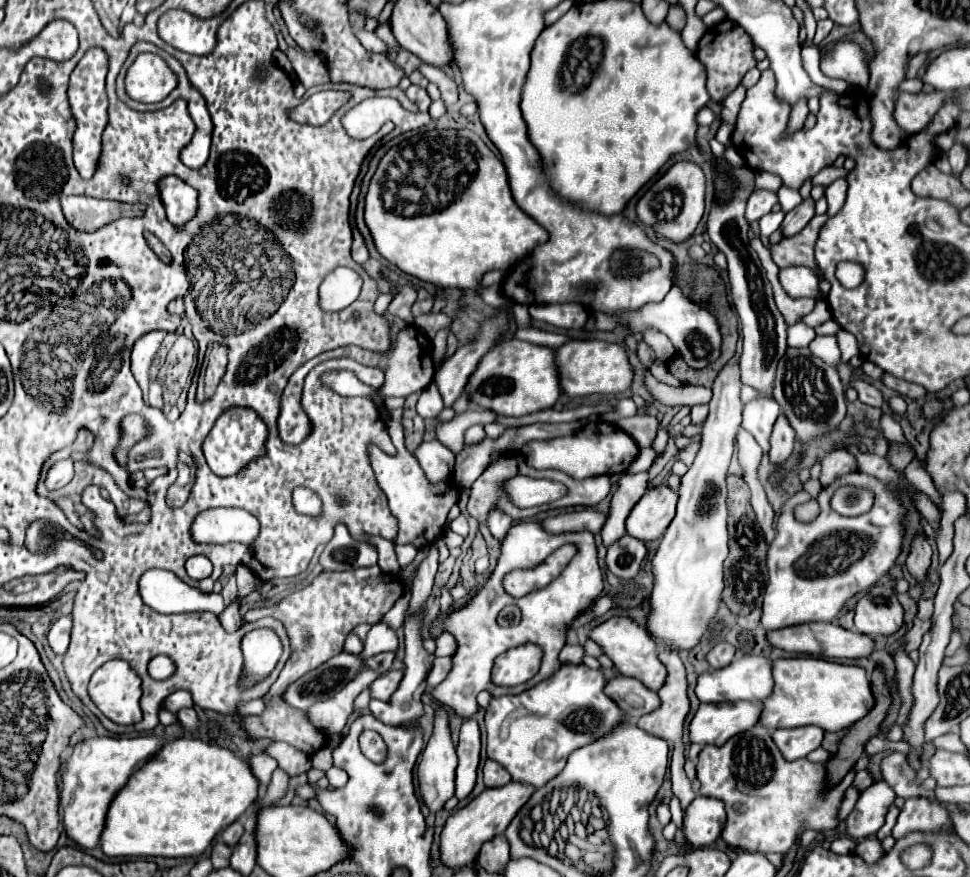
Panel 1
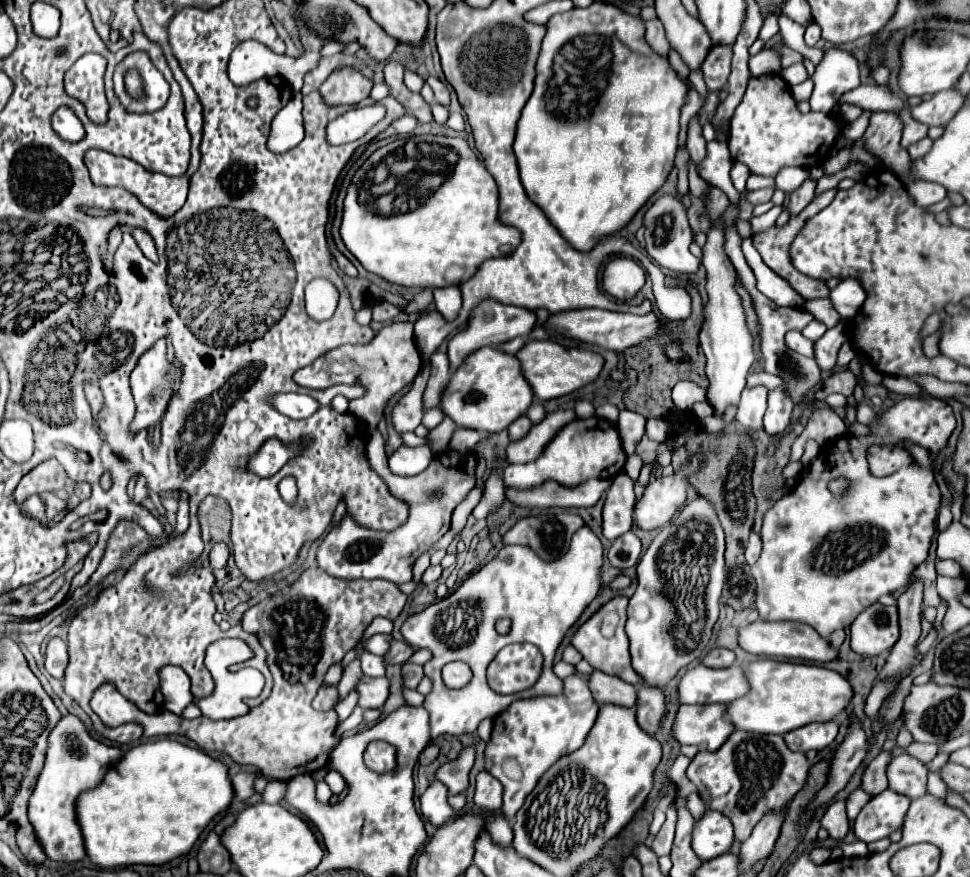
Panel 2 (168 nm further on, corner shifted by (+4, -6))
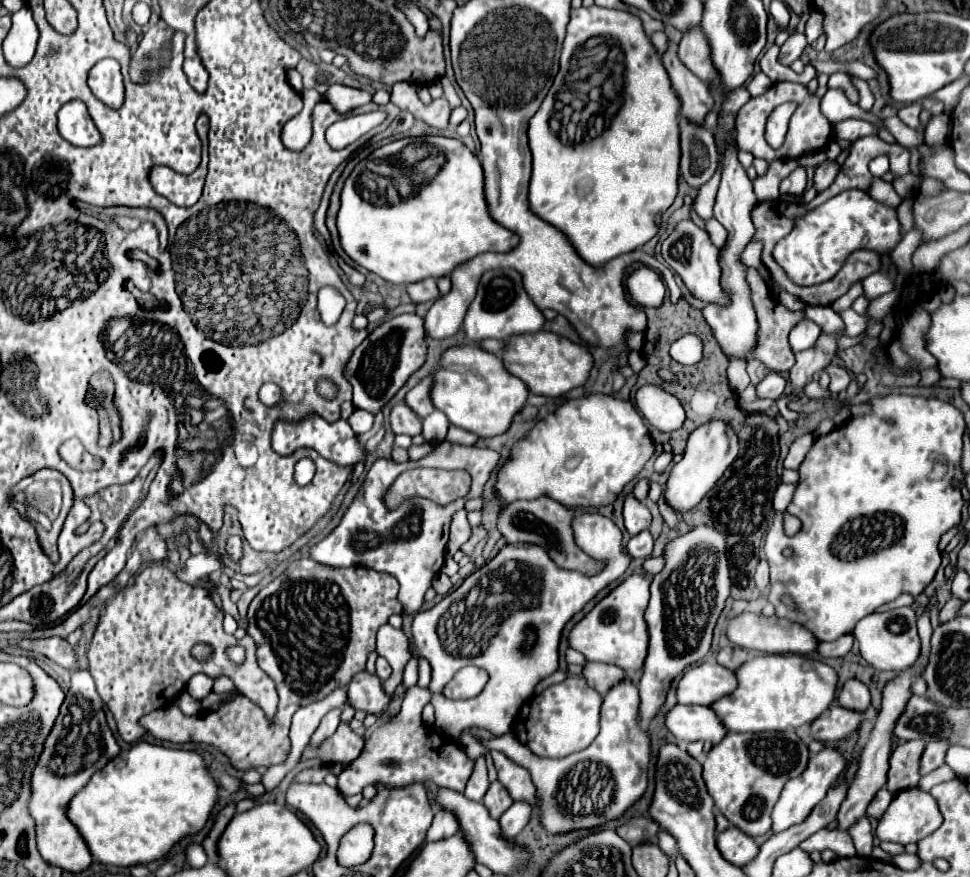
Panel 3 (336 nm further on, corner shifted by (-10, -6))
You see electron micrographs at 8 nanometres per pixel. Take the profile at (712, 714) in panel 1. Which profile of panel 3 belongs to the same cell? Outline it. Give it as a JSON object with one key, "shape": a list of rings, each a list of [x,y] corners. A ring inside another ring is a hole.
{"shape":[[[674,705],[666,713],[664,725],[678,743],[706,741],[716,745],[726,735],[724,725],[720,723],[720,719],[716,719],[714,711],[700,705]]]}

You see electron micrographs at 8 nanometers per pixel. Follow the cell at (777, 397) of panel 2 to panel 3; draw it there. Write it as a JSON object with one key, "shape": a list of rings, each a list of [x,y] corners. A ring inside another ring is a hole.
{"shape":[[[822,333],[814,347],[796,353],[796,363],[790,369],[790,383],[796,387],[796,391],[802,391],[804,383],[812,381],[812,373],[822,371],[824,365],[832,363],[832,357],[838,349],[838,335]]]}

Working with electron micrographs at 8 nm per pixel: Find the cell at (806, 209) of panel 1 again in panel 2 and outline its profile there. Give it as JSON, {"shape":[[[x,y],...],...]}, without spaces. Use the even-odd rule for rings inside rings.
{"shape":[[[808,179],[798,191],[794,191],[794,195],[790,195],[790,201],[786,205],[790,217],[798,215],[810,203],[810,199],[814,199],[814,189],[816,189],[816,183],[812,179]]]}

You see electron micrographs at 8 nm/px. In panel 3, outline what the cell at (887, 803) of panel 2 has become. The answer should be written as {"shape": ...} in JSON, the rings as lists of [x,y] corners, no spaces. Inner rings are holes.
{"shape":[[[914,787],[914,789],[904,789],[894,797],[894,801],[890,803],[888,811],[884,813],[884,817],[880,819],[880,823],[876,827],[876,835],[880,841],[892,841],[892,843],[908,845],[908,843],[918,843],[920,839],[928,837],[940,825],[942,825],[942,815],[940,815],[936,799],[930,793]]]}

